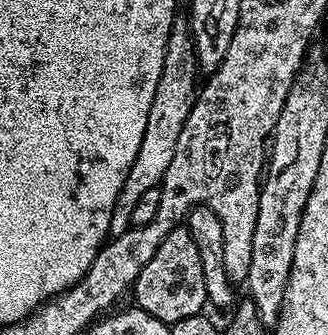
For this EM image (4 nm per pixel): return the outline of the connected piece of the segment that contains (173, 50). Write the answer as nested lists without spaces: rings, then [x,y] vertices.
[[[176,24],[171,27],[171,35],[167,39],[161,80],[157,80],[157,92],[149,108],[149,120],[145,120],[145,136],[141,136],[141,148],[137,148],[137,160],[133,160],[133,168],[129,168],[129,176],[125,176],[121,192],[117,192],[117,204],[113,204],[113,216],[109,220],[111,238],[121,236],[126,230],[132,229],[131,217],[137,200],[141,200],[141,196],[145,196],[149,188],[159,186],[171,173],[169,160],[173,160],[173,152],[177,152],[177,139],[181,136],[181,128],[197,97],[195,74],[197,75],[195,44],[190,29],[186,25]]]

